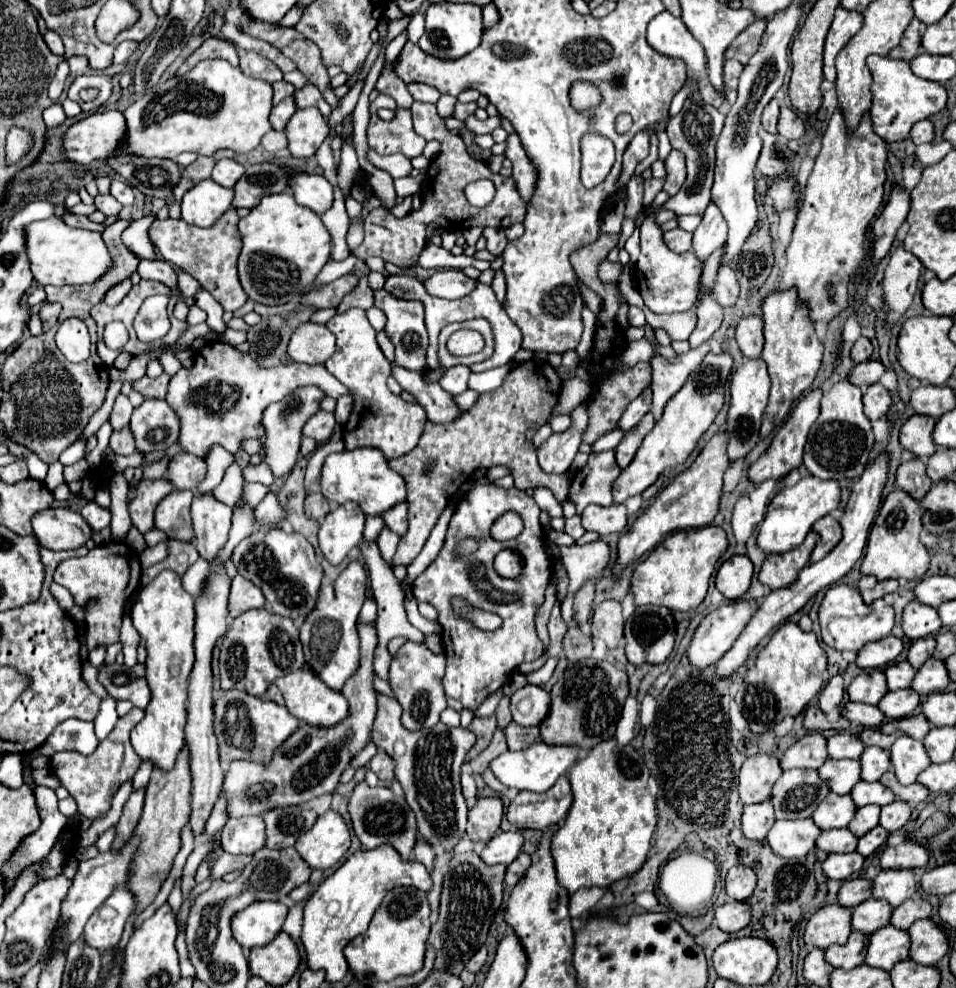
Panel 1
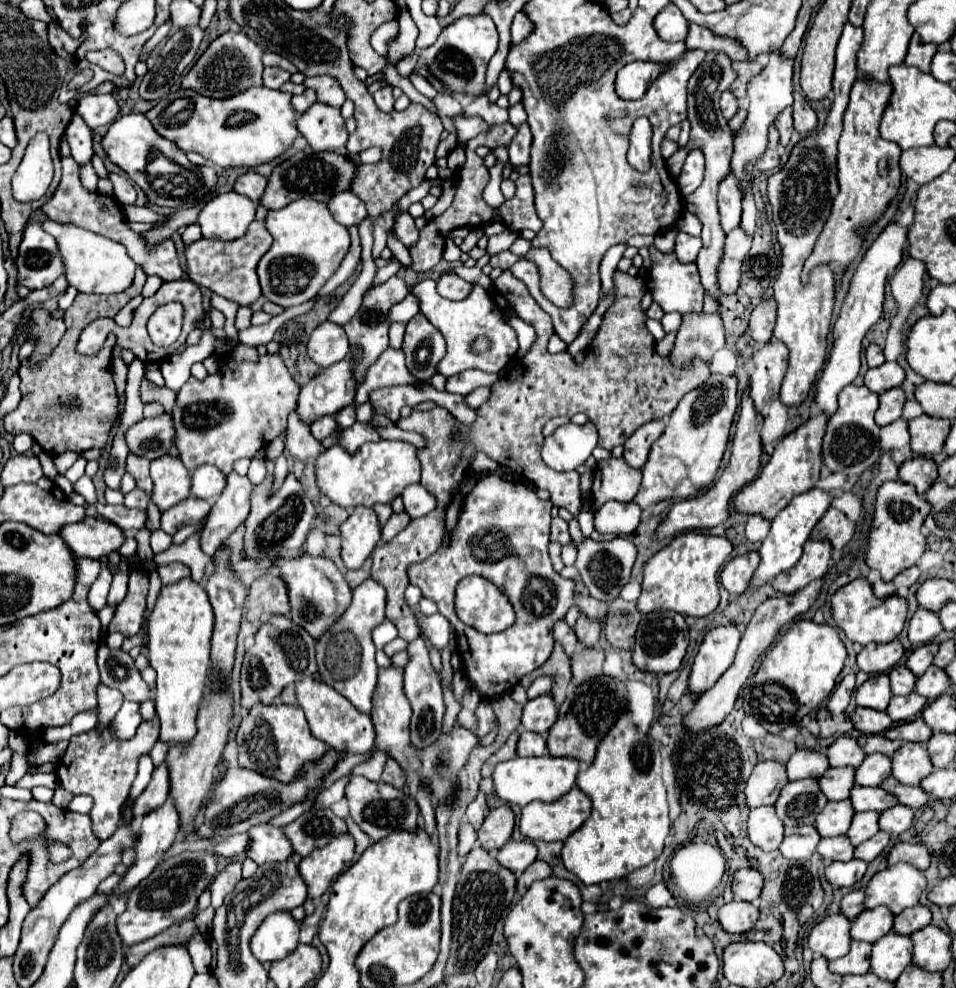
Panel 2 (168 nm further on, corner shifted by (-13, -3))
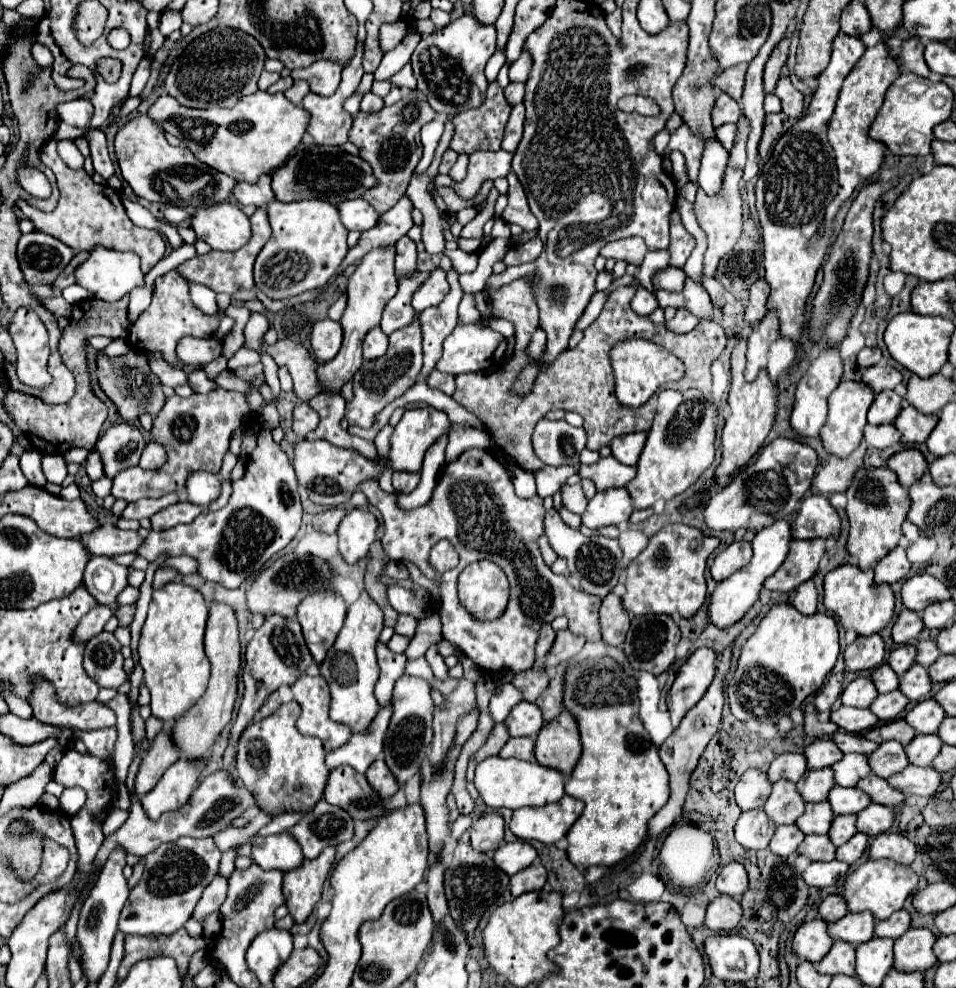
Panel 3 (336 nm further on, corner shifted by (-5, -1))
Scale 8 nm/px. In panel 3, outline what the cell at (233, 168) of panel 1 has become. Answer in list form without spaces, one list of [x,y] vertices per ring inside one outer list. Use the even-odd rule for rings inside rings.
[[[260,175],[260,179],[256,183],[236,183],[234,187],[234,197],[240,205],[262,205],[262,203],[270,203],[274,199],[274,193],[270,189],[270,175]]]

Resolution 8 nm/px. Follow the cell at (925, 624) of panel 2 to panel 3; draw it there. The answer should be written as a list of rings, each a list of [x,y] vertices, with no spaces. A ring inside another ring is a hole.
[[[902,609],[902,613],[898,615],[898,619],[894,621],[892,627],[892,639],[902,645],[902,643],[910,643],[912,639],[918,637],[918,633],[924,629],[924,621],[918,613],[910,611],[910,609]]]

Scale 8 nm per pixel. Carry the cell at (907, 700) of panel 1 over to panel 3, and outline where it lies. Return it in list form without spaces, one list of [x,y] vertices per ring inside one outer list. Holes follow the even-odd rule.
[[[892,691],[886,695],[878,695],[878,699],[870,705],[870,711],[880,721],[892,721],[904,713],[906,705],[908,705],[906,695],[902,695],[902,691]]]

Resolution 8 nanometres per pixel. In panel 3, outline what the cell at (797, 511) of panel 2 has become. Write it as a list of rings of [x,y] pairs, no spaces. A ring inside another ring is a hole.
[[[778,519],[772,525],[768,525],[766,529],[762,529],[762,531],[756,533],[756,537],[752,541],[752,549],[754,549],[752,561],[744,569],[736,571],[732,577],[728,577],[722,583],[718,583],[716,591],[710,597],[708,615],[710,615],[710,621],[714,625],[718,625],[718,627],[730,627],[732,623],[736,623],[754,605],[754,601],[758,599],[758,593],[762,589],[764,579],[770,577],[770,575],[774,575],[778,571],[778,567],[784,563],[786,555],[788,555],[790,541],[792,541],[790,525],[792,525],[790,521]]]

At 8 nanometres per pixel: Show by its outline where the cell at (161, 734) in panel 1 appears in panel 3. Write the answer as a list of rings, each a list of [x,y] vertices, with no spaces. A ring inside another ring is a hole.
[[[172,581],[152,593],[138,653],[144,669],[144,683],[152,695],[152,715],[160,721],[180,719],[206,691],[210,679],[210,663],[204,655],[206,619],[208,607],[204,597],[190,585]]]

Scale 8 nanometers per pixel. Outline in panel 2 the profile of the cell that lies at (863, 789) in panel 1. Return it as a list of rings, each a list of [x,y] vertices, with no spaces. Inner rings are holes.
[[[854,785],[850,791],[850,803],[854,811],[884,811],[894,807],[898,801],[892,793],[882,791],[880,787],[862,787]]]

